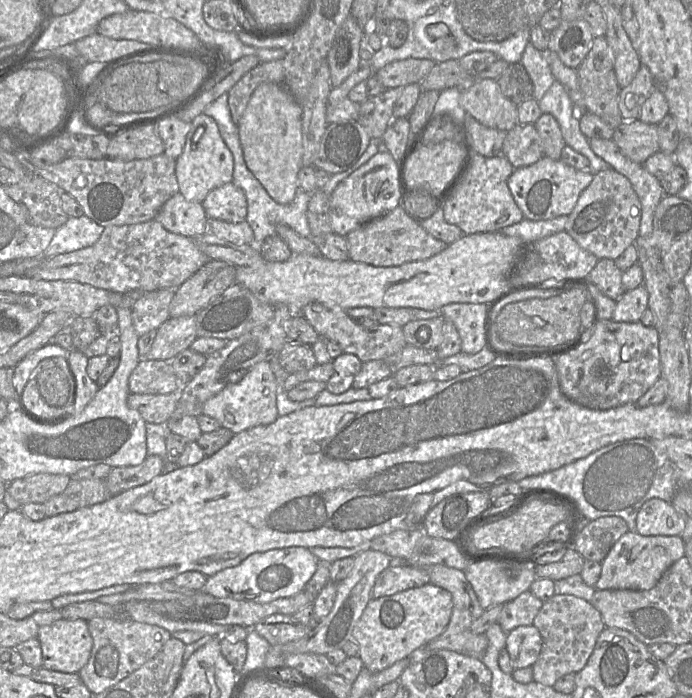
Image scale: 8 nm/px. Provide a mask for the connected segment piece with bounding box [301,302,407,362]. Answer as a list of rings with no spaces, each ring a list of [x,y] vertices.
[[[318,302],[307,304],[301,315],[317,331],[320,338],[336,342],[343,352],[356,355],[362,362],[383,360],[399,352],[407,345],[403,328],[396,324],[379,323],[374,327],[365,327],[358,324],[345,310],[329,308]]]

